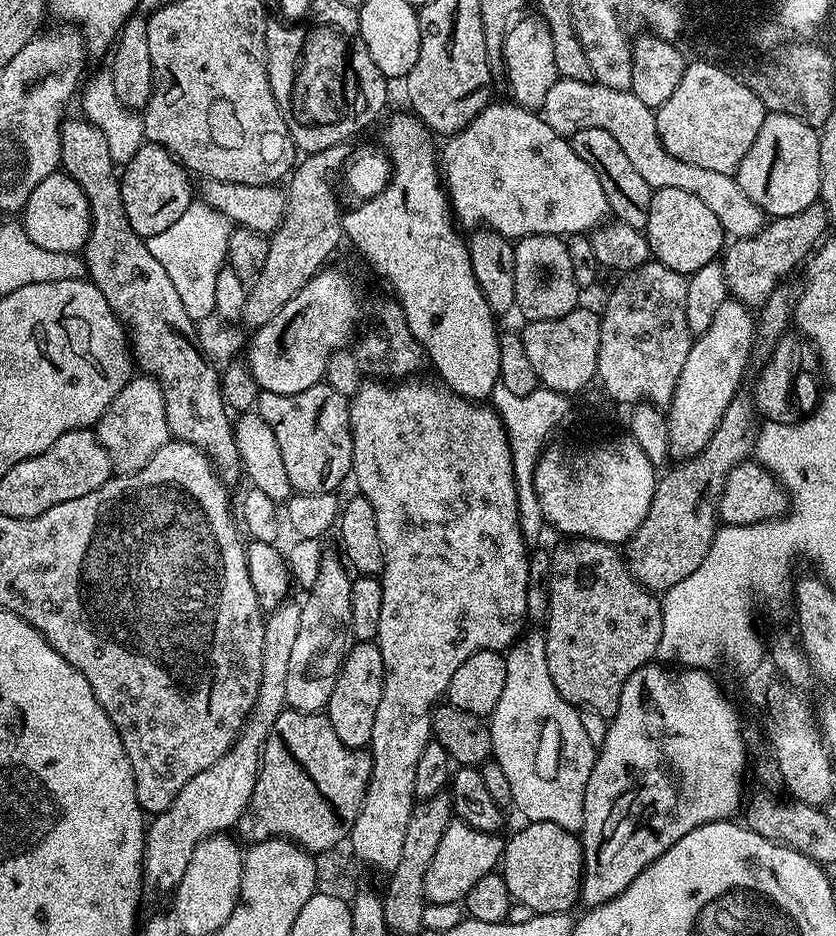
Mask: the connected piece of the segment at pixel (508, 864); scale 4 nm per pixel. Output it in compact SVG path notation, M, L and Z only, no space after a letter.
M554 822L525 823L521 832L513 834L502 848L502 875L510 890L513 901L520 904L532 914L546 912L573 911L572 907L580 900L580 885L584 878L584 845L581 837L570 830L562 830L562 826L554 826Z

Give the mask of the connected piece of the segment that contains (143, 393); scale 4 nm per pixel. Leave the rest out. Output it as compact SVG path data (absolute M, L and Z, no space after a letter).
M147 374L133 375L101 413L94 425L94 431L109 459L121 473L146 466L146 462L150 462L154 453L170 439L159 380Z

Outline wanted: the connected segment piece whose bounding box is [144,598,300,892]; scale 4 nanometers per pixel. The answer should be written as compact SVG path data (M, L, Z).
M292 598L285 599L264 616L260 685L247 720L237 731L236 739L226 754L194 774L178 790L167 810L151 817L144 838L144 883L149 889L157 888L160 892L174 889L186 871L186 864L196 845L214 833L235 829L240 817L247 813L248 803L254 794L254 782L258 778L260 751L268 727L285 707L286 666L290 666L290 649L294 647L294 638L298 638L299 621L300 604L292 601Z

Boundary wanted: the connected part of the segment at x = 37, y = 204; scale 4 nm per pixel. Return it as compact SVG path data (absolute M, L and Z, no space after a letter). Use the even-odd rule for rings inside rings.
M63 170L51 172L30 194L22 209L24 233L42 250L79 253L88 241L88 232L92 229L92 215L84 191L67 176Z

